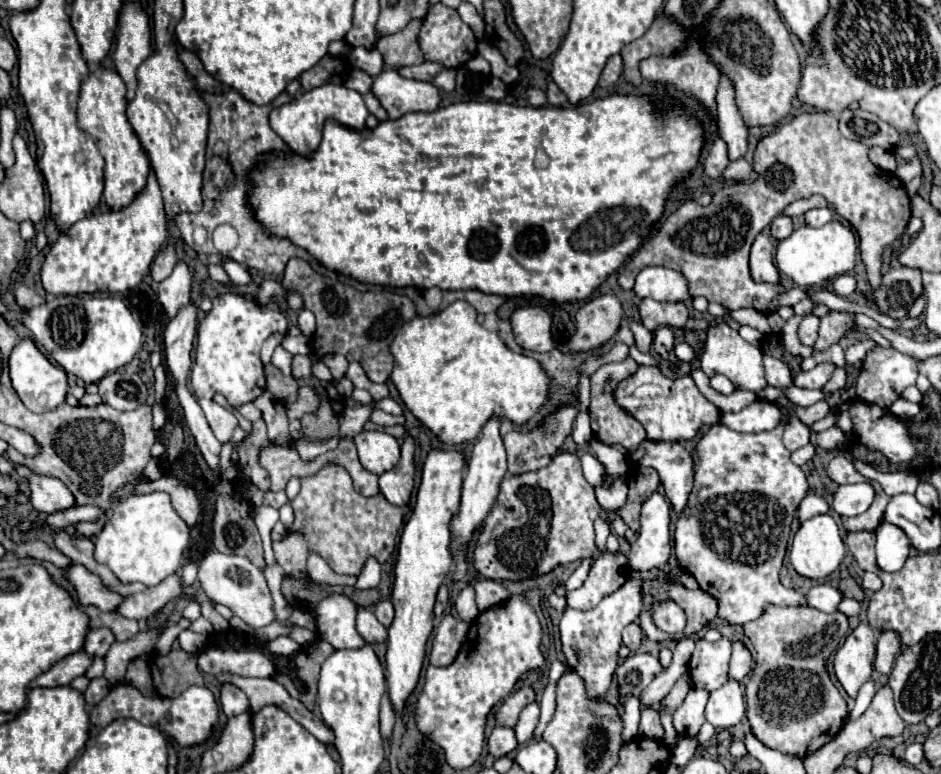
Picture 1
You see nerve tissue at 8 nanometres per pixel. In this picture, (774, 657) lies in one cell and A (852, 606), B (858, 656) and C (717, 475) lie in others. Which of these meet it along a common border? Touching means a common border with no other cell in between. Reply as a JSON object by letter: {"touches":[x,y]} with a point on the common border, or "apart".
{"A":{"touches":[842,612]},"B":{"touches":[839,644]},"C":{"touches":[768,607]}}

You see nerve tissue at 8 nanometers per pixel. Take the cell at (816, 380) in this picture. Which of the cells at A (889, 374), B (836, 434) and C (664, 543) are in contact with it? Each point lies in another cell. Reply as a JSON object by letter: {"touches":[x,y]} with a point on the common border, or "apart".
{"A":"apart","B":"apart","C":"apart"}

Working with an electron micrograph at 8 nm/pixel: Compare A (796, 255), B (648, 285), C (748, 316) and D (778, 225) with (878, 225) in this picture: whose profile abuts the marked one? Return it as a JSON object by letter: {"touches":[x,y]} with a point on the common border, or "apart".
{"A":{"touches":[852,229]},"B":{"touches":[665,267]},"C":{"touches":[749,307]},"D":{"touches":[775,217]}}

